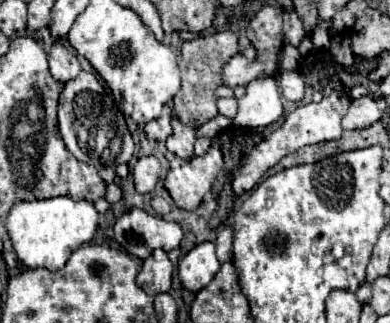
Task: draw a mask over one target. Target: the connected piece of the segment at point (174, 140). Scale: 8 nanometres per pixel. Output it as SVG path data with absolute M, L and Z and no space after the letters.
M176 116L172 118L172 136L166 140L166 148L180 156L180 158L192 158L194 156L194 144L196 144L196 130L192 126L182 124Z

